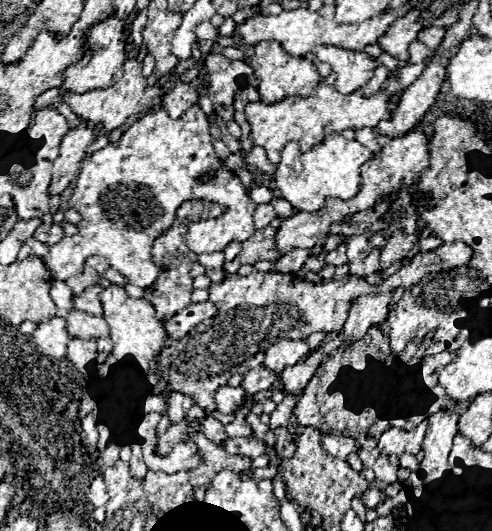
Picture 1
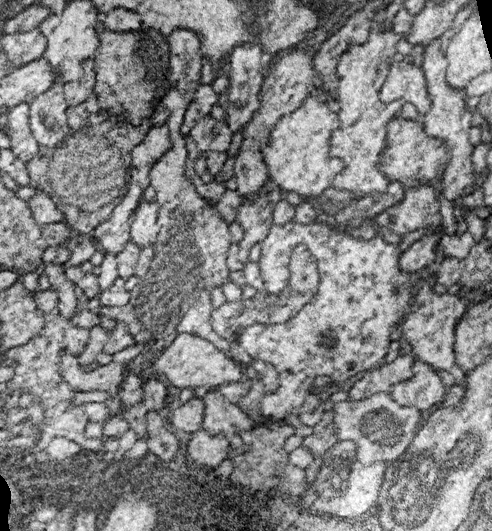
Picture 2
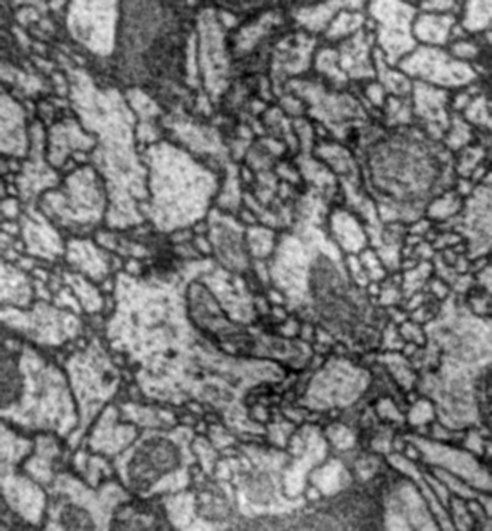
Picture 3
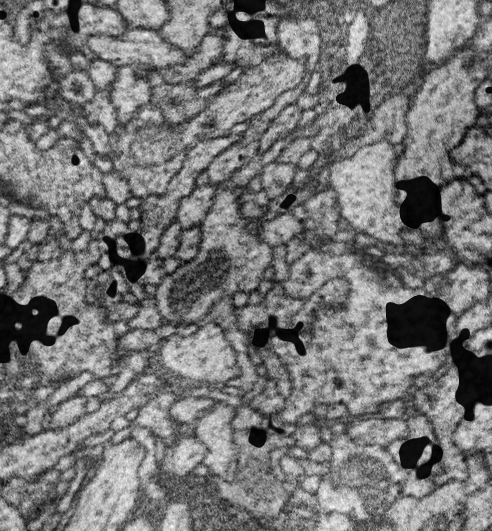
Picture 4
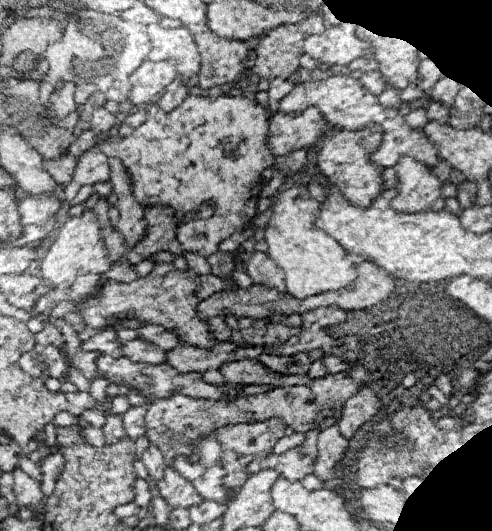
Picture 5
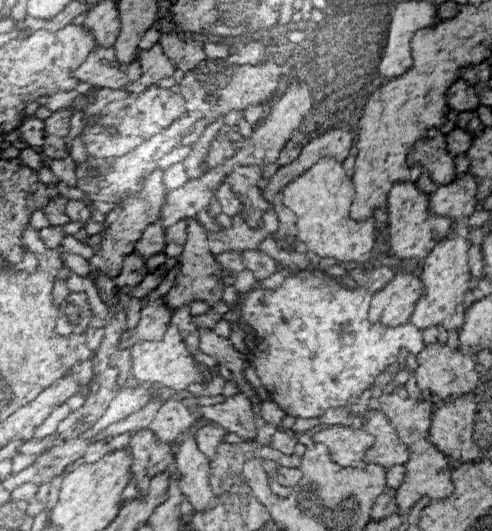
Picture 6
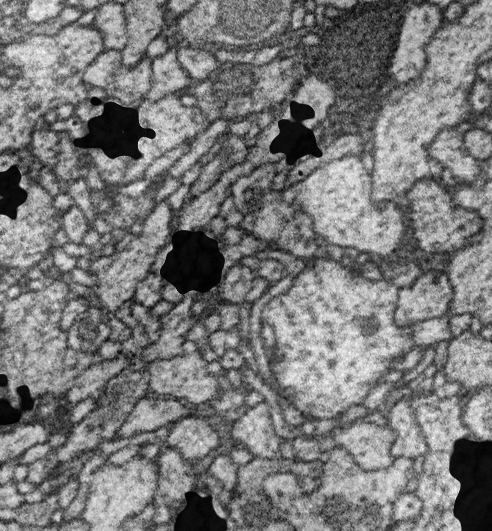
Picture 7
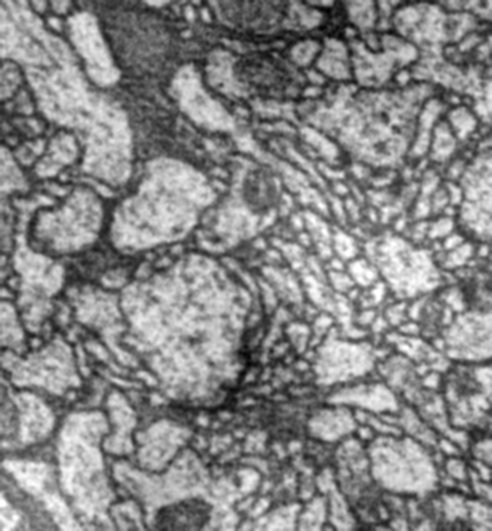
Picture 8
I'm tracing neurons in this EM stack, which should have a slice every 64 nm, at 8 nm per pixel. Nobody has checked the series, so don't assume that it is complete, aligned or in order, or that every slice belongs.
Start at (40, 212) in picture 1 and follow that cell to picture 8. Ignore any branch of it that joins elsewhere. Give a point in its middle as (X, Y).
(186, 482)

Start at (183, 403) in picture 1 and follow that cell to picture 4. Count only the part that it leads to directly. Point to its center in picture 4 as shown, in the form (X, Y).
(147, 319)

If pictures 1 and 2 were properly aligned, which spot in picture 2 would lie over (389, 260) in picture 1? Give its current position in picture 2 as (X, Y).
(199, 110)

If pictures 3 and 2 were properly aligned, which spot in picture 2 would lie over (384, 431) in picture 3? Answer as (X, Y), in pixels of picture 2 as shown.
(145, 423)

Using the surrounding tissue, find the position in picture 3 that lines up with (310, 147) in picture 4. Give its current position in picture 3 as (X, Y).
(245, 156)

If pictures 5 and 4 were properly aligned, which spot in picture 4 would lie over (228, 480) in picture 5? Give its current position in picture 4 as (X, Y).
(147, 84)

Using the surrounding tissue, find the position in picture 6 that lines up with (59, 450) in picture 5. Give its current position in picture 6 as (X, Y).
(5, 244)

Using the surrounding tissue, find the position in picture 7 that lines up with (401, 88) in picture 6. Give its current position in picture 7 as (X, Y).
(417, 89)

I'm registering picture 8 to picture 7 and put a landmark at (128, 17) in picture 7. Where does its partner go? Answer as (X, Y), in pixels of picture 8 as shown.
(371, 1)

